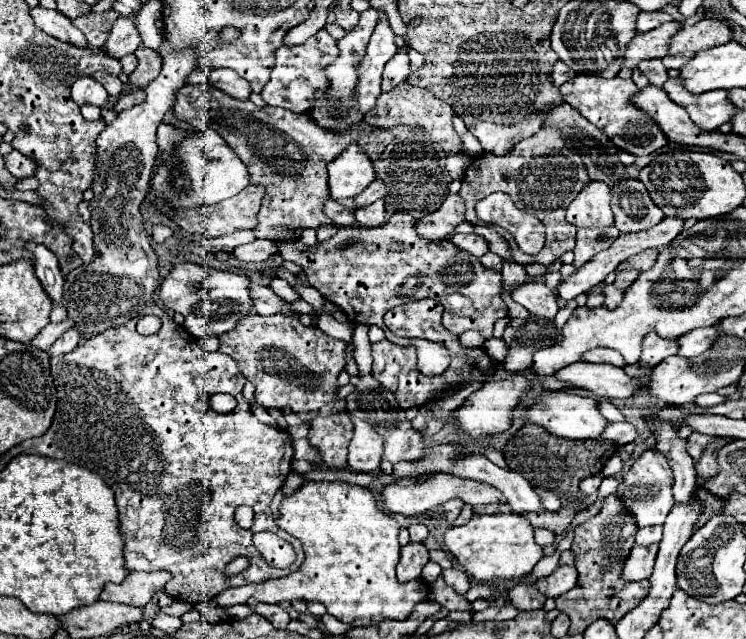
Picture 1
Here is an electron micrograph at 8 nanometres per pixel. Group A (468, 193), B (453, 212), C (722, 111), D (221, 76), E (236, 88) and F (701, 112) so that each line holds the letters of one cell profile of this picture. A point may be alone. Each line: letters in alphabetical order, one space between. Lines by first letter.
A
B
C F
D E

